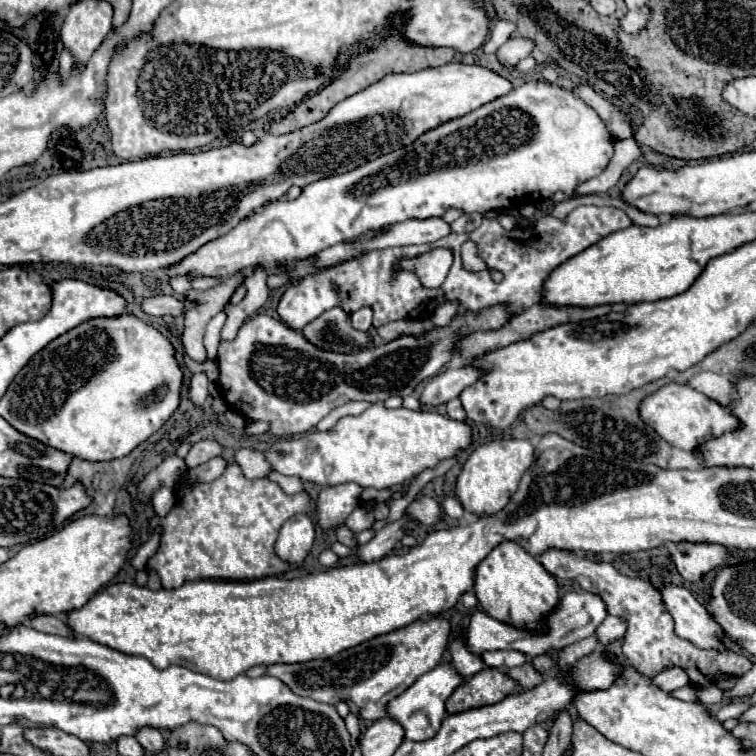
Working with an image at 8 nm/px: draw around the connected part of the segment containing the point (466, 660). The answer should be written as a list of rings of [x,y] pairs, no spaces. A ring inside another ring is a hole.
[[[462,635],[450,643],[448,651],[450,651],[450,657],[452,657],[454,669],[456,669],[462,677],[472,677],[472,675],[476,675],[478,671],[484,669],[484,661],[480,659],[480,655],[474,655],[474,653],[470,653],[470,651],[466,649]]]

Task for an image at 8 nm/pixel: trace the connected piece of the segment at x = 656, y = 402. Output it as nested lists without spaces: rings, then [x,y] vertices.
[[[668,383],[660,387],[656,393],[648,395],[642,405],[640,405],[640,415],[642,419],[650,425],[652,429],[666,439],[672,447],[680,447],[690,453],[698,453],[698,447],[706,443],[706,439],[722,437],[728,431],[736,431],[742,427],[740,419],[734,417],[726,407],[722,407],[718,401],[698,393],[696,389],[680,383]]]

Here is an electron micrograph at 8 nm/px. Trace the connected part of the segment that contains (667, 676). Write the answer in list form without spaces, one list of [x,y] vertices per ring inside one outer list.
[[[680,667],[666,669],[660,675],[656,675],[652,681],[654,681],[654,685],[658,685],[662,691],[668,691],[668,693],[672,693],[672,691],[676,691],[676,689],[680,689],[680,687],[690,683],[688,675]]]

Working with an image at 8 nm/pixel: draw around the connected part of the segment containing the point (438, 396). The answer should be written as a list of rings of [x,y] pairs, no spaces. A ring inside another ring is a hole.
[[[470,365],[460,367],[460,369],[446,369],[426,383],[426,387],[420,393],[420,405],[424,405],[424,407],[444,405],[444,403],[448,403],[448,399],[458,397],[462,393],[462,389],[472,385],[480,375],[482,375],[482,371],[478,371]]]

